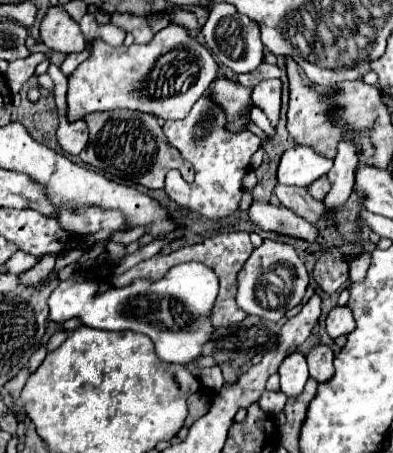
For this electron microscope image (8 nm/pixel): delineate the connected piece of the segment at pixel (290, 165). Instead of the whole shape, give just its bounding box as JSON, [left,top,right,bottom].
[277,146,333,186]

